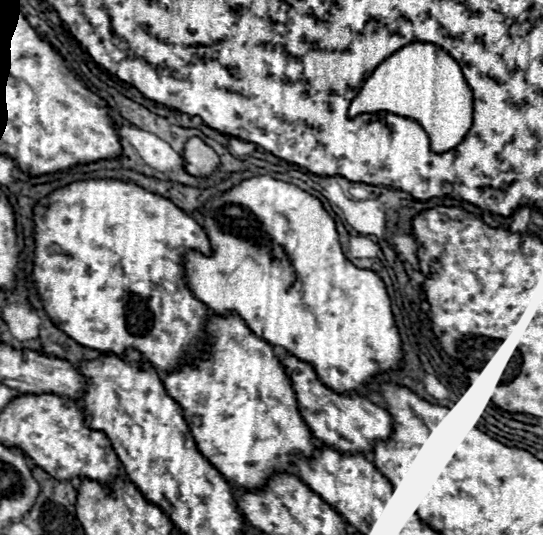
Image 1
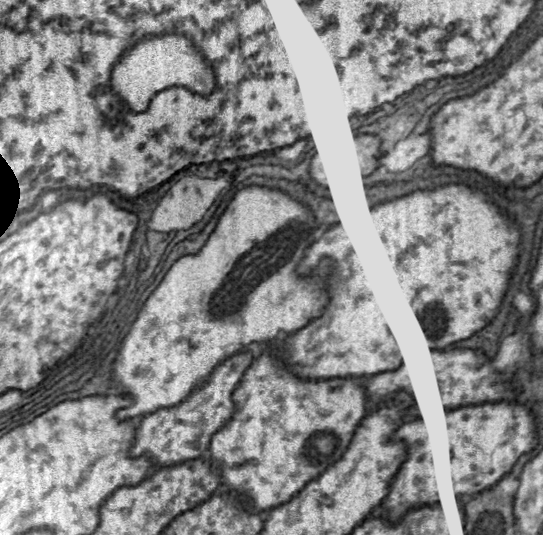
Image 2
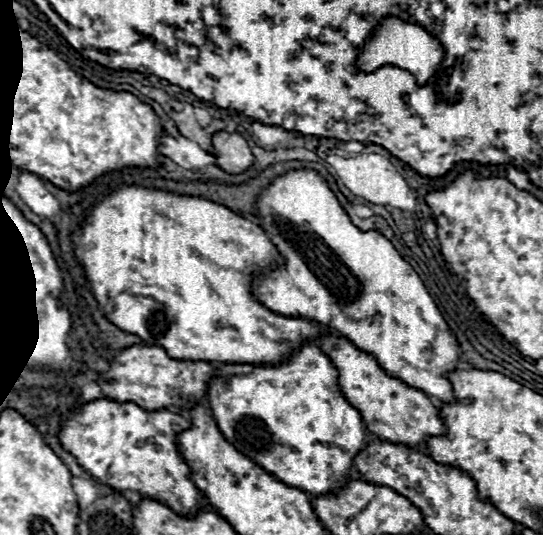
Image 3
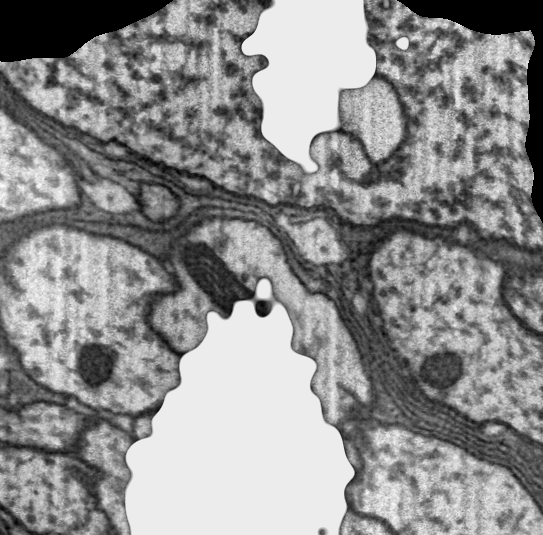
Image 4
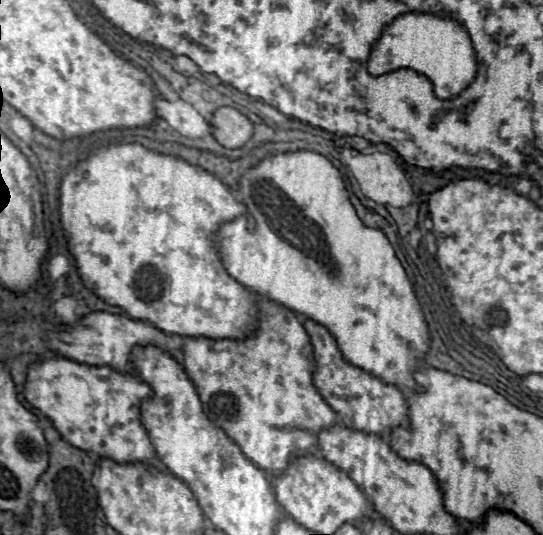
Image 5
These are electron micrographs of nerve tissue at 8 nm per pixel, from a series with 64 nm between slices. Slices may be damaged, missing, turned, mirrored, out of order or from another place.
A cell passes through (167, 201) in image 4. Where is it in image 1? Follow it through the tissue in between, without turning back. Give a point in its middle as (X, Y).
(201, 161)

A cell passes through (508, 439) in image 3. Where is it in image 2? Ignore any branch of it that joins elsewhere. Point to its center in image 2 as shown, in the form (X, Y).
(51, 475)

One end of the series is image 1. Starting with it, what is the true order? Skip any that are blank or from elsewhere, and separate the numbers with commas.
1, 4, 5, 2, 3

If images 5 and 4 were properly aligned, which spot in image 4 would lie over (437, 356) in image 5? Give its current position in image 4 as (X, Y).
(393, 415)

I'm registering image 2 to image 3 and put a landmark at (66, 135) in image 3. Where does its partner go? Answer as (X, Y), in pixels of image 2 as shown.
(509, 140)

